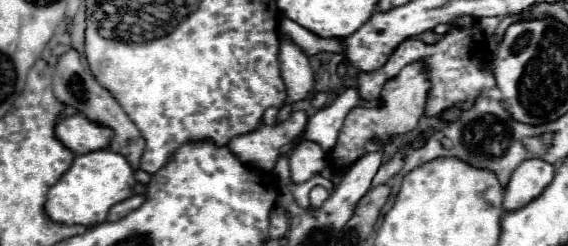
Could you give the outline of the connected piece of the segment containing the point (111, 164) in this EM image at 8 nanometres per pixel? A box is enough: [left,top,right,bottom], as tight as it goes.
[45,149,137,227]

